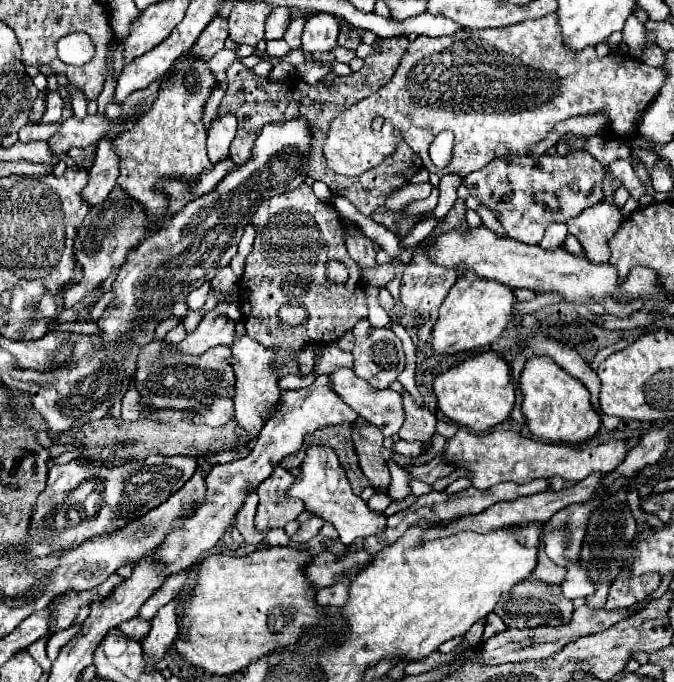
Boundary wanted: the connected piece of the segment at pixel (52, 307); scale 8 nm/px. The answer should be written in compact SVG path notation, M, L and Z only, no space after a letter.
M53 295L43 297L43 301L37 305L37 313L41 313L43 317L53 317L55 313L59 313L57 303L55 303L55 297Z

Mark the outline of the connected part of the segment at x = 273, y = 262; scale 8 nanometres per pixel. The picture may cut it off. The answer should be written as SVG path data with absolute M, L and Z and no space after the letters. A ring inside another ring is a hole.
M301 185L289 193L271 197L253 213L251 223L257 229L257 237L253 251L247 257L245 271L239 279L239 299L245 315L245 329L247 335L257 343L279 349L279 377L287 373L301 375L291 357L293 351L301 349L305 343L337 341L351 331L359 319L367 317L365 289L359 283L359 265L347 257L347 249L343 245L343 221L339 213L333 205L319 201L309 185ZM331 259L341 261L349 269L347 283L337 285L329 281L325 265ZM285 279L293 283L305 279L309 283L309 293L297 299L297 303L307 309L309 319L307 323L297 325L297 329L283 329L283 323L277 315L281 305L291 303L279 289Z

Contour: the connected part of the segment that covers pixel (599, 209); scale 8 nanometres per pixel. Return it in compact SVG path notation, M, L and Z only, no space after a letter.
M599 203L593 205L591 209L585 209L579 217L573 217L567 221L569 233L575 235L583 249L585 257L595 263L607 263L611 253L609 253L609 239L615 235L615 229L619 229L623 221L623 215L617 207Z

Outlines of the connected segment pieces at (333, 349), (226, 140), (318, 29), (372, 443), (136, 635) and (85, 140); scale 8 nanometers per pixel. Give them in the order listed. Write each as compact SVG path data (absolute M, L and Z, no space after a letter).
M331 343L321 349L321 357L315 363L315 375L327 373L327 369L333 371L335 367L351 367L351 365L353 365L353 355L349 351L343 351L337 343Z
M225 115L211 123L207 133L207 151L211 165L229 157L229 145L237 133L237 119L233 115Z
M313 13L307 19L301 47L309 53L325 53L337 45L339 23L333 13Z
M353 425L351 437L355 443L355 451L359 455L361 471L365 473L365 477L369 479L369 483L375 487L377 493L387 493L391 475L385 459L381 457L383 435L379 433L379 429L375 429L375 425L365 425L365 427Z
M135 615L135 619L131 617L129 621L123 621L123 623L119 625L119 631L123 631L127 637L131 637L131 639L135 639L135 641L141 641L141 639L149 633L149 629L151 629L149 621L141 619L139 615Z
M75 115L65 119L61 123L61 127L57 129L55 135L51 135L47 139L49 151L53 155L63 155L67 153L71 147L89 147L89 145L97 145L99 139L107 133L107 129L111 127L111 119L107 119L105 115L87 115L83 119L77 119Z

